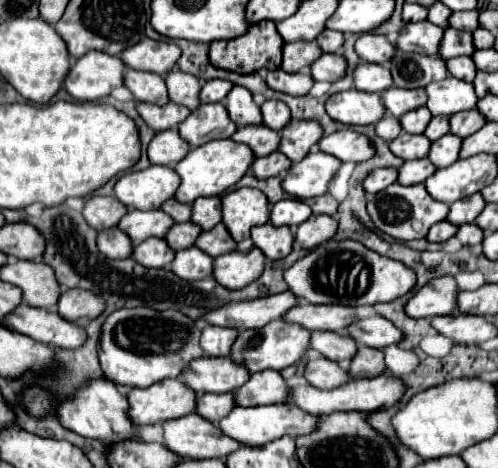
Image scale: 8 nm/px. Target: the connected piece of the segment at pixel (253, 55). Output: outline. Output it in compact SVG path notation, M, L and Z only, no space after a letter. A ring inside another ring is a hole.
M261 21L261 23L251 25L249 31L245 35L237 37L237 39L211 43L209 59L211 59L211 65L213 67L227 69L227 71L235 71L235 73L257 73L263 67L267 67L267 69L273 71L273 69L279 69L281 67L283 45L285 45L285 41L277 33L275 23L273 21Z

